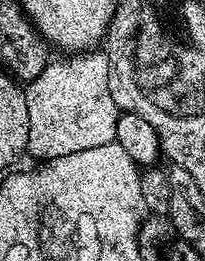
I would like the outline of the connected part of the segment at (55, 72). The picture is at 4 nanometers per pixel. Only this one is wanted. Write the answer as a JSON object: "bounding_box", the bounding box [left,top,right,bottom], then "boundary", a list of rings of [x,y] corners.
{"bounding_box":[24,49,120,161],"boundary":[[[91,49],[58,58],[47,63],[44,73],[29,80],[24,87],[28,109],[25,154],[38,159],[34,161],[68,157],[72,153],[84,153],[84,149],[100,149],[100,145],[116,140],[120,112],[116,101],[112,101],[108,85],[110,62],[105,50]]]}

